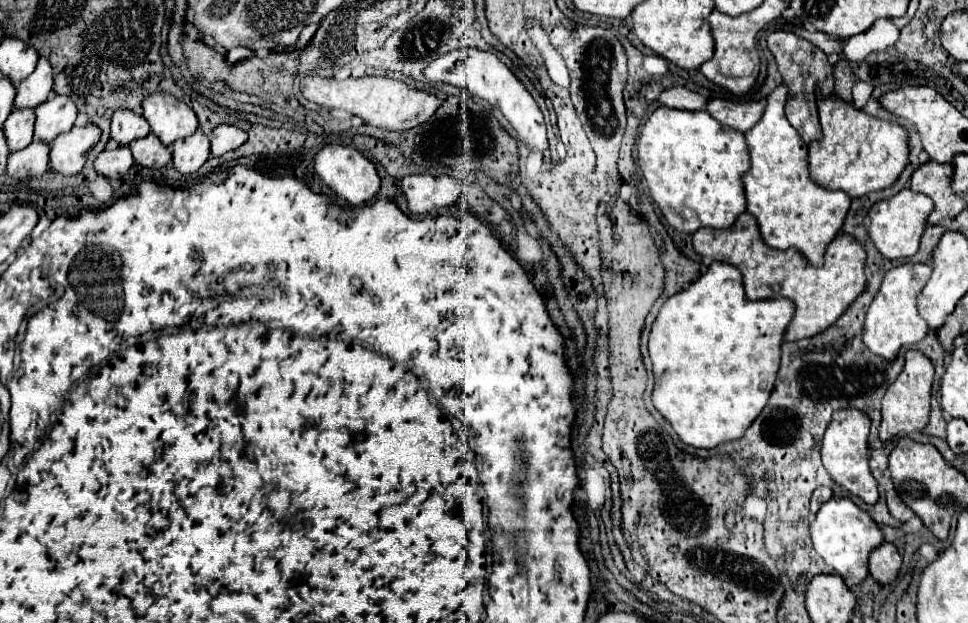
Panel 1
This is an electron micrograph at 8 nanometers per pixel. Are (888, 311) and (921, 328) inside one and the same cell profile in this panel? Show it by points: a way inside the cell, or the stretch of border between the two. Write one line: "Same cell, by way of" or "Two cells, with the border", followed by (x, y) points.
Same cell, by way of (915, 328)

